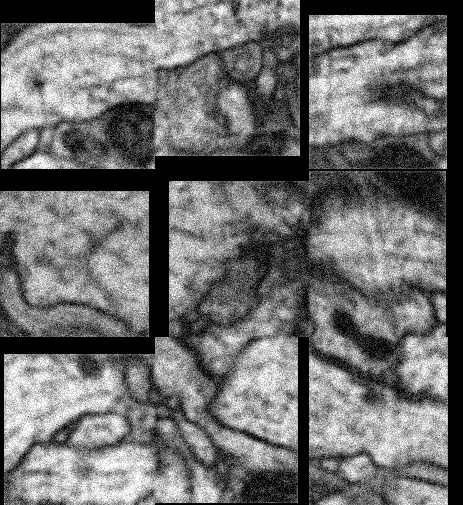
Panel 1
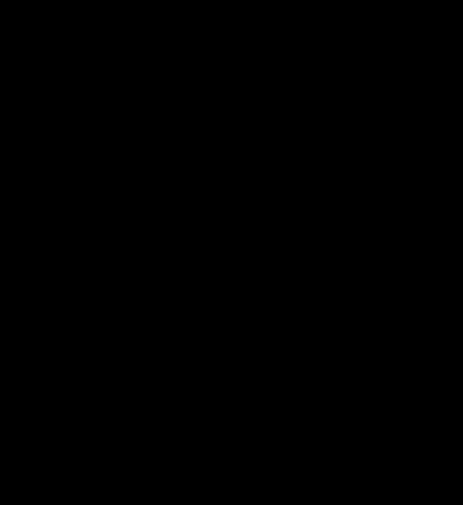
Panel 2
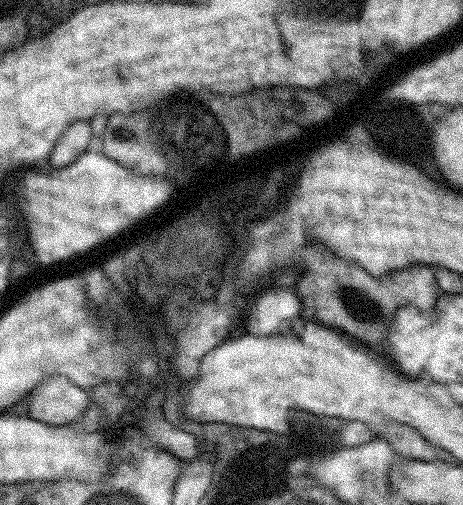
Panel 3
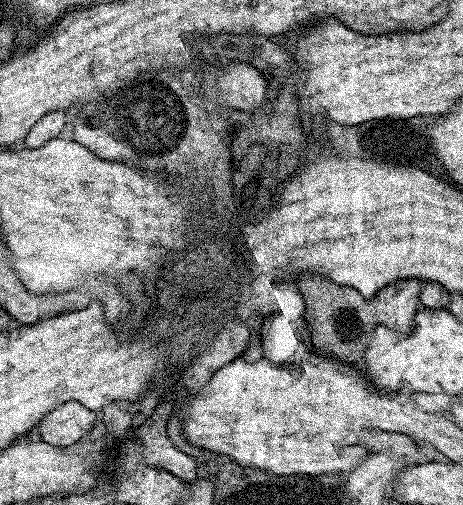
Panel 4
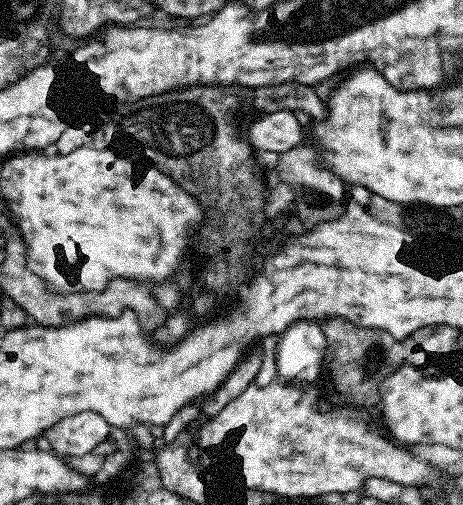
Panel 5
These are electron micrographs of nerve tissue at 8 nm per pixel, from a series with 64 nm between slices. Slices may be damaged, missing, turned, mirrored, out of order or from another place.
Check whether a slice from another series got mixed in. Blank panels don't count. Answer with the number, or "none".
none

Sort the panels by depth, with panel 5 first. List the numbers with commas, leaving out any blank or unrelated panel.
5, 4, 3, 1

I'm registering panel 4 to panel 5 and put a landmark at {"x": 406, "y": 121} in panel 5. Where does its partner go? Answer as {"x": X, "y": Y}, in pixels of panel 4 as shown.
{"x": 365, "y": 57}

